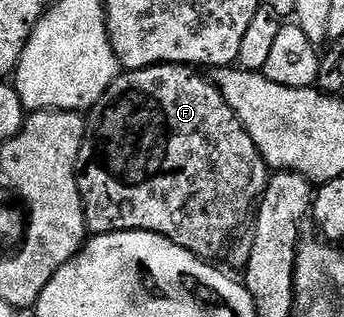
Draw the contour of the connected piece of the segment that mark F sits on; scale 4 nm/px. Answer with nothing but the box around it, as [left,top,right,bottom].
[77,63,271,261]

